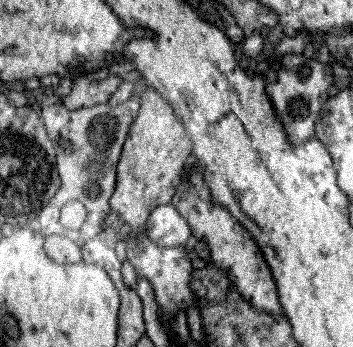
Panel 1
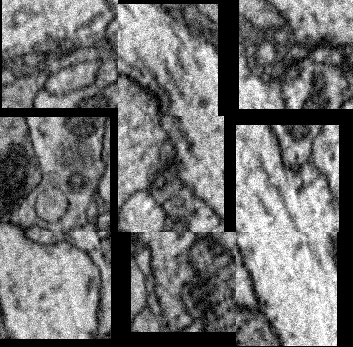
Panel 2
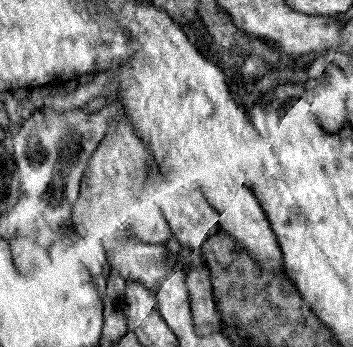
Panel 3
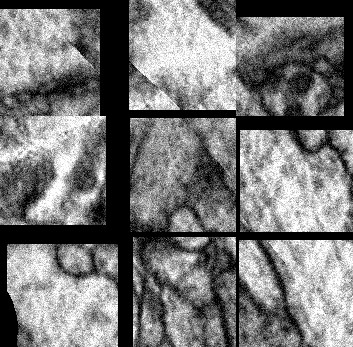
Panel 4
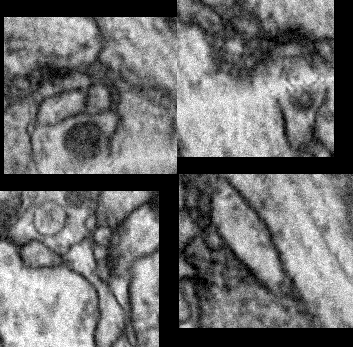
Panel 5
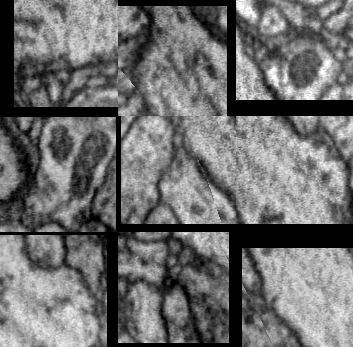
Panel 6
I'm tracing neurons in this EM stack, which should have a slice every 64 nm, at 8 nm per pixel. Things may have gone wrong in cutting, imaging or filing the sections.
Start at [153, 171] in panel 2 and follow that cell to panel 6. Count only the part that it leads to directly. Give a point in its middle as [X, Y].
[128, 194]

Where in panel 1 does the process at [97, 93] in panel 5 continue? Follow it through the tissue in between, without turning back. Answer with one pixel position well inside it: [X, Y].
[124, 92]

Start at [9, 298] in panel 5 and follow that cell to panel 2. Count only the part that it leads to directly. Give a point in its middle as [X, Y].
[50, 294]

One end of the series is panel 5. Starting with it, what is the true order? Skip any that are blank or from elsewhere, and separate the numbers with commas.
5, 2, 1, 4, 3, 6

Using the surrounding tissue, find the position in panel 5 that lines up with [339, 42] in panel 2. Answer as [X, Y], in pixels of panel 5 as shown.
[308, 34]

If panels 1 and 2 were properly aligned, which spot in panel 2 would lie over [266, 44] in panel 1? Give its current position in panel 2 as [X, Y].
[281, 48]

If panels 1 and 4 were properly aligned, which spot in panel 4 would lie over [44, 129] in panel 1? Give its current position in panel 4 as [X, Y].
[25, 131]

